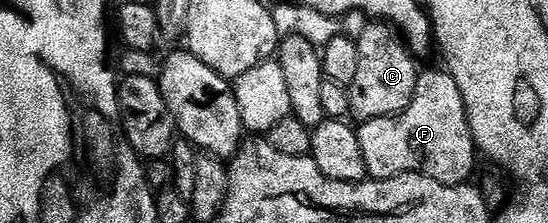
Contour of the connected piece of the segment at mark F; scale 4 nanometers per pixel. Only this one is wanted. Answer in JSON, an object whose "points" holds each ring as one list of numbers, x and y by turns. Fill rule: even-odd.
{"points":[[422,70,417,77,411,105,391,119,367,119,356,128,365,170,374,179,396,175,426,175,440,183,459,187,470,182,469,174,479,152,469,128,465,102,448,70]]}

